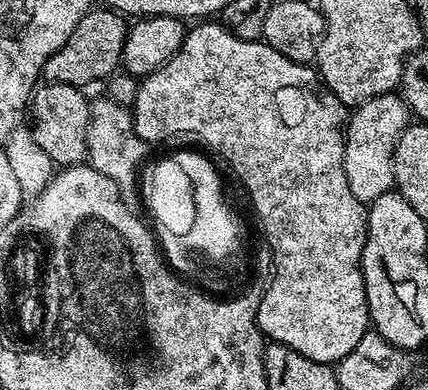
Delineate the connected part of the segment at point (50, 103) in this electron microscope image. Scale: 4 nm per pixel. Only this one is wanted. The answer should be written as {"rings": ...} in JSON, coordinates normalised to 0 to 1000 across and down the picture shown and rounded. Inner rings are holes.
{"rings":[[[110,210],[96,213],[77,233],[70,259],[70,331],[79,359],[114,397],[124,423],[166,426],[199,418],[206,397],[206,292],[210,285],[210,256],[208,249],[196,249],[196,241],[189,228],[161,215],[114,215]]]}

